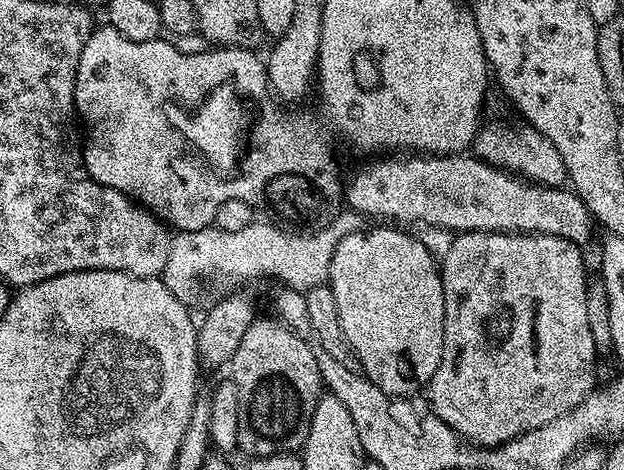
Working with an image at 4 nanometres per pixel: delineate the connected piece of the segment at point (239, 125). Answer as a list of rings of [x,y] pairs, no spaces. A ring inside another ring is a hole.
[[[108,25],[95,26],[88,37],[88,45],[84,45],[84,53],[80,53],[80,65],[76,69],[74,82],[74,110],[81,126],[84,128],[84,142],[82,148],[82,164],[86,172],[100,185],[116,189],[124,193],[135,203],[142,204],[146,210],[158,216],[163,223],[169,225],[175,232],[195,231],[211,226],[216,217],[216,209],[229,199],[239,199],[254,203],[263,194],[264,188],[272,177],[277,175],[304,175],[311,183],[315,184],[327,200],[334,199],[343,194],[343,180],[338,180],[334,167],[330,164],[330,139],[322,127],[314,124],[310,115],[284,115],[278,121],[278,131],[270,127],[266,132],[254,131],[254,115],[250,112],[250,102],[258,99],[262,94],[267,94],[266,65],[261,58],[254,56],[253,50],[245,47],[220,47],[215,46],[210,51],[181,51],[173,47],[165,38],[159,37],[152,41],[128,41],[116,29]]]

